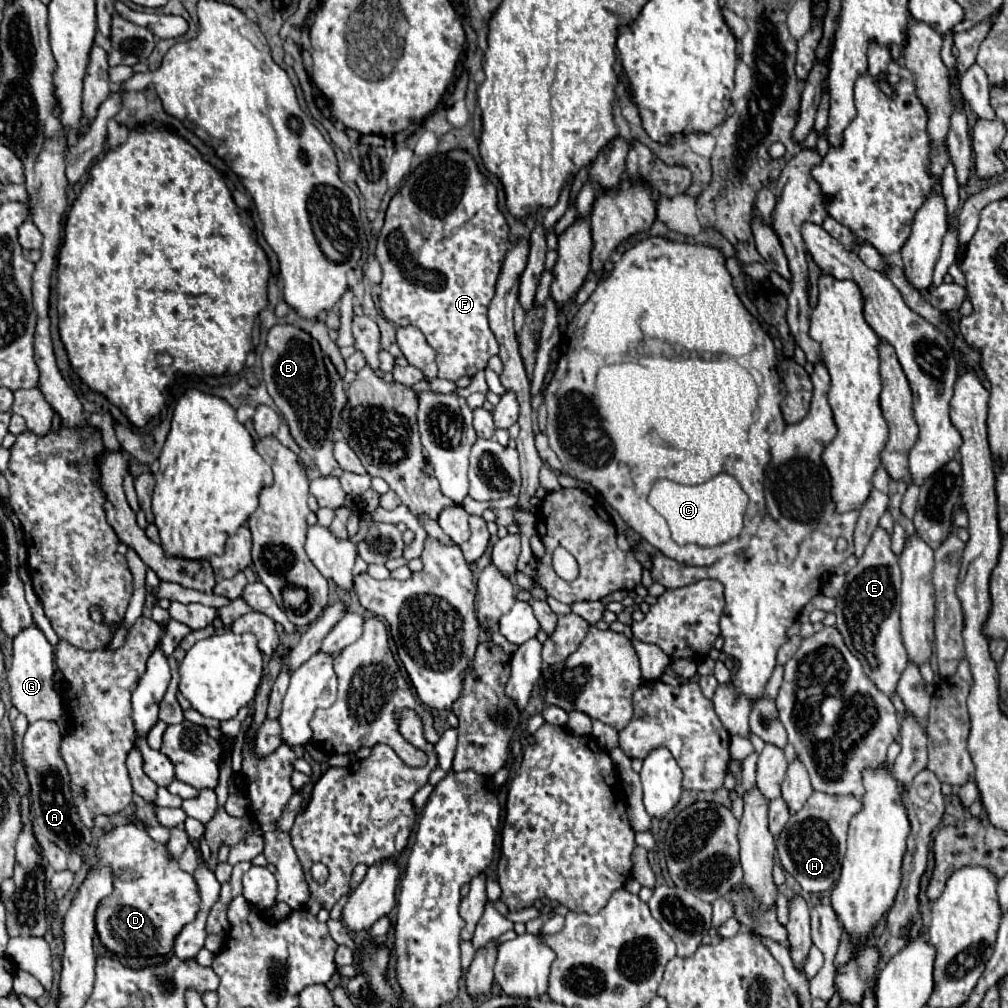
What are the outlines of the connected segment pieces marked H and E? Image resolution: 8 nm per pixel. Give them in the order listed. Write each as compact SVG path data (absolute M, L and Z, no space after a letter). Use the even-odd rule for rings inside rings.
M814 791L806 805L796 811L782 833L776 839L776 849L780 855L782 867L802 885L808 893L822 893L834 887L840 877L840 867L846 851L846 835L850 817L860 811L860 801L854 795L828 795Z
M878 527L860 557L858 565L846 573L844 587L838 593L836 601L836 627L840 629L848 649L860 659L868 677L882 689L886 695L896 691L896 681L904 671L908 657L900 635L900 567L898 557L890 549L888 533Z

